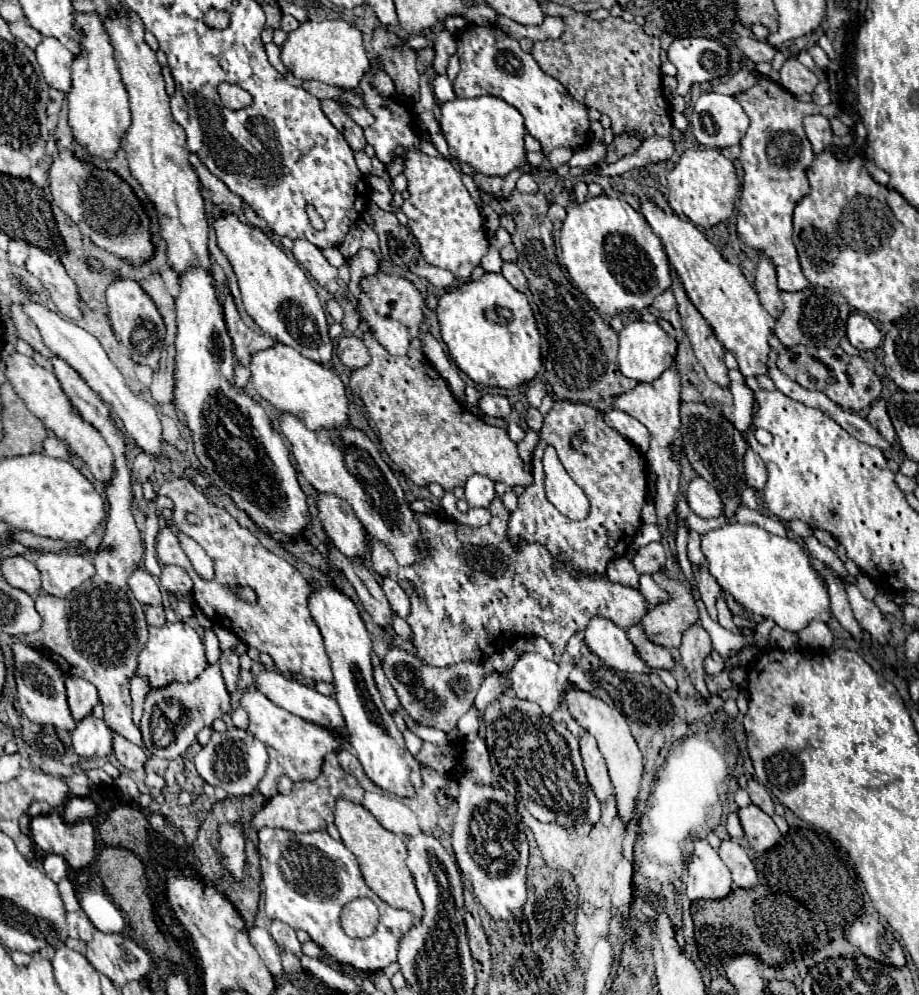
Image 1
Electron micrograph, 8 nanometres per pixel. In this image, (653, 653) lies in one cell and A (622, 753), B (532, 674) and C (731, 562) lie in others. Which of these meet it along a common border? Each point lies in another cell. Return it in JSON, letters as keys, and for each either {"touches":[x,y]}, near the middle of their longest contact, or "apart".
{"A":"apart","B":"apart","C":"apart"}

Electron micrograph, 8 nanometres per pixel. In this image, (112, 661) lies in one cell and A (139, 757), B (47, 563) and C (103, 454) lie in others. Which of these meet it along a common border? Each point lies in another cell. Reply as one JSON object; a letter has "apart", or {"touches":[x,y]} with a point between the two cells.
{"A":{"touches":[129,739]},"B":{"touches":[76,587]},"C":{"touches":[89,423]}}

